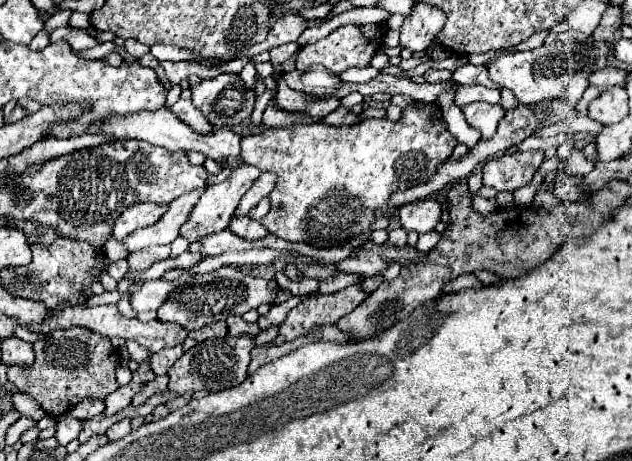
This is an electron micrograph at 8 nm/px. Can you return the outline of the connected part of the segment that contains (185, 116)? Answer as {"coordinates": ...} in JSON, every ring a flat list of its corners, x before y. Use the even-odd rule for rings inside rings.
{"coordinates":[[180,99,180,101,176,101,170,109,172,109,172,113,176,113,176,117,180,117,186,125,190,125,192,131,196,131,196,133,200,133,200,135,210,135,210,133,214,133,214,127,202,117,200,111,194,109,192,101]]}

